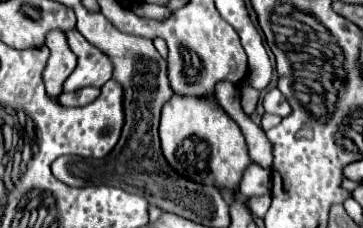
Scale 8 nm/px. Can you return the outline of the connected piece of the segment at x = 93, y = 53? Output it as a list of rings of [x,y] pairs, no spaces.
[[[76,29],[68,31],[68,45],[78,57],[76,69],[64,81],[64,91],[78,91],[80,87],[102,87],[112,77],[112,63],[110,59],[90,45]]]

